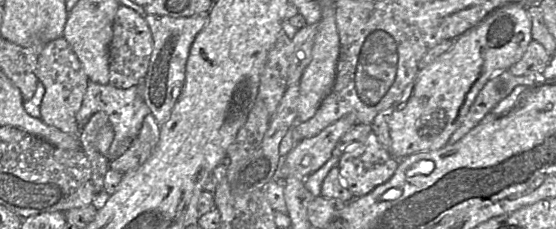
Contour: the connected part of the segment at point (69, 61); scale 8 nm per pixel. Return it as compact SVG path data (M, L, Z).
M63 36L45 44L38 56L36 74L38 82L45 87L39 118L47 125L54 126L65 133L77 135L79 126L76 122L76 113L81 106L89 79L77 55Z

